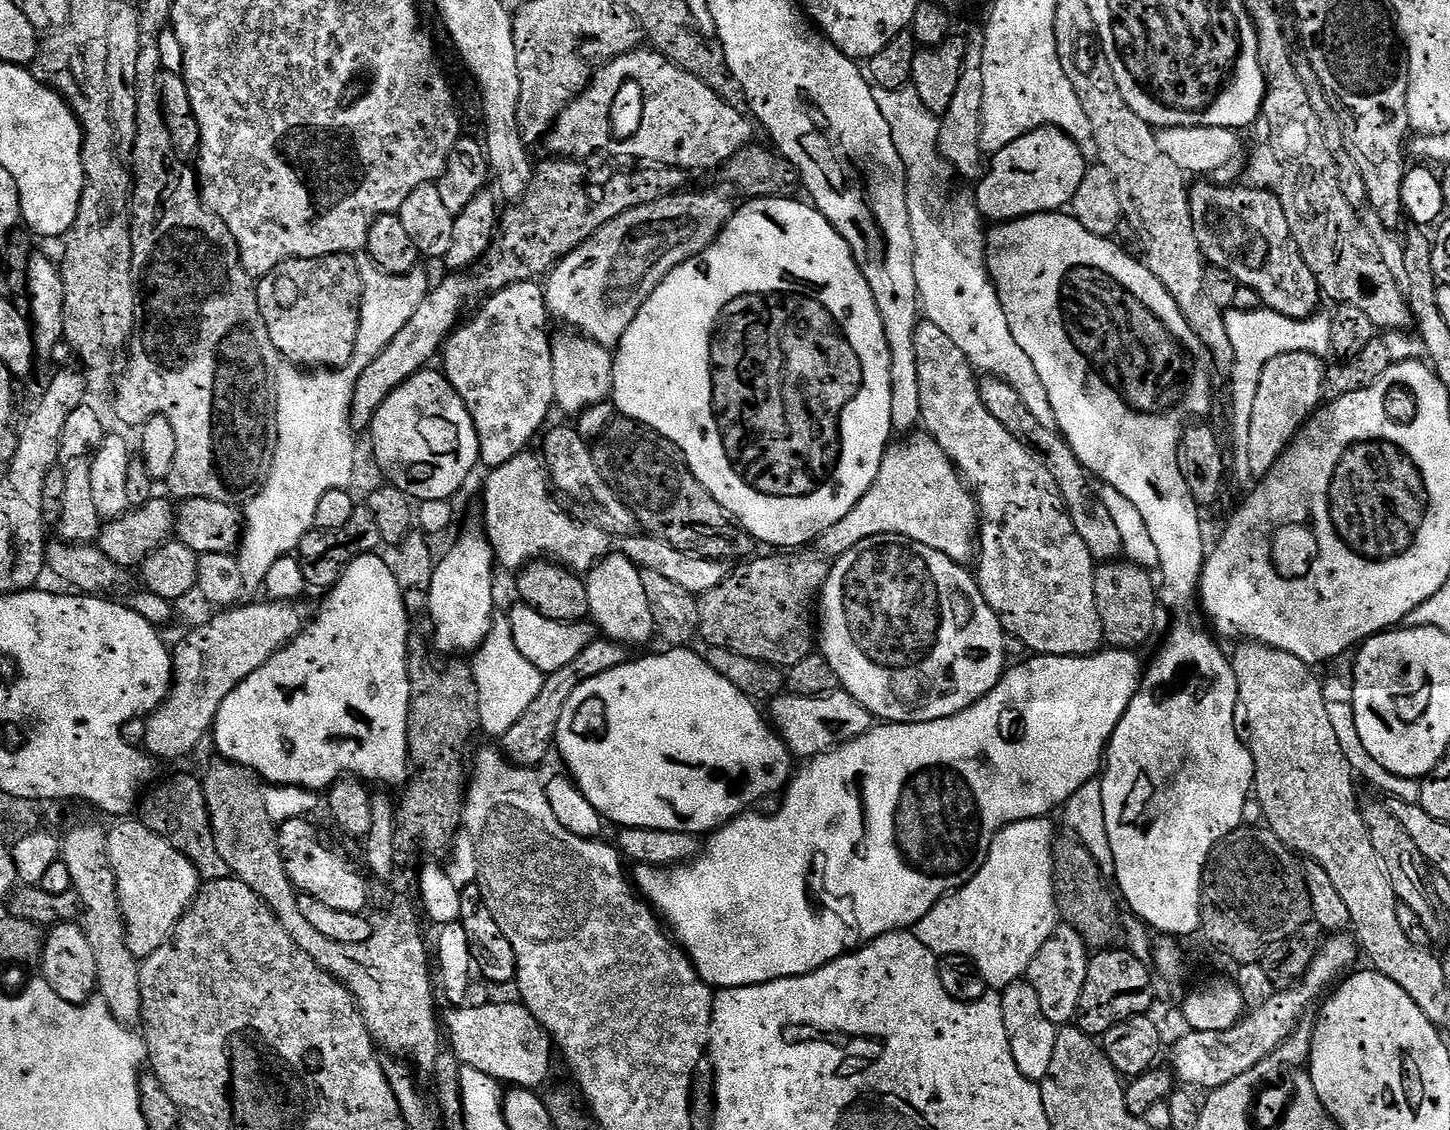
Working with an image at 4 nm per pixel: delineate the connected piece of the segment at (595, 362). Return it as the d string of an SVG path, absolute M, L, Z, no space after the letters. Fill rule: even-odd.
M564 330L561 336L552 336L552 365L554 366L554 398L555 407L561 408L566 415L572 418L579 417L581 412L585 412L590 406L602 403L612 395L614 386L614 356L609 349L595 344L583 334L577 334L572 330Z

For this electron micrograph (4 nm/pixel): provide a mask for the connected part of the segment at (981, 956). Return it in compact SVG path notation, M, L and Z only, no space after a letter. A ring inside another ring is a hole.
M1051 819L1019 820L1006 826L994 838L990 854L971 882L947 896L927 912L914 926L914 935L926 950L938 958L967 958L980 972L987 987L992 990L1009 988L1015 980L1027 973L1034 954L1042 950L1046 941L1055 934L1058 927L1056 891L1052 877L1052 850L1058 833L1052 829Z

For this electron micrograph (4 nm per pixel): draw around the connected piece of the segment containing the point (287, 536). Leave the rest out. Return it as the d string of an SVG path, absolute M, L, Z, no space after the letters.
M367 254L359 257L364 301L360 307L360 325L358 326L358 342L354 346L354 354L346 366L339 370L301 370L297 365L287 362L276 368L276 417L278 418L278 446L274 450L272 473L264 488L253 499L243 505L242 519L244 534L238 549L238 559L242 566L242 582L245 589L263 589L266 574L270 574L270 566L284 556L293 555L299 549L304 535L316 528L314 513L318 501L326 495L326 490L351 489L352 479L356 476L356 440L350 422L350 406L354 398L354 388L358 386L358 378L366 370L390 342L394 342L402 326L414 318L414 310L422 306L428 297L430 283L422 270L406 273L404 276L391 276L373 264Z

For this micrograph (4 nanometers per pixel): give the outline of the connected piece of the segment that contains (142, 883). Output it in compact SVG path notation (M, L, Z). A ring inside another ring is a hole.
M124 818L113 824L116 825L107 829L108 853L112 873L116 876L120 910L124 915L126 943L130 948L130 954L134 954L137 960L143 962L147 956L154 954L154 950L158 950L158 946L167 942L176 928L176 923L184 917L184 911L190 907L192 900L200 891L202 881L187 857L183 856L166 838L148 830L139 819Z

